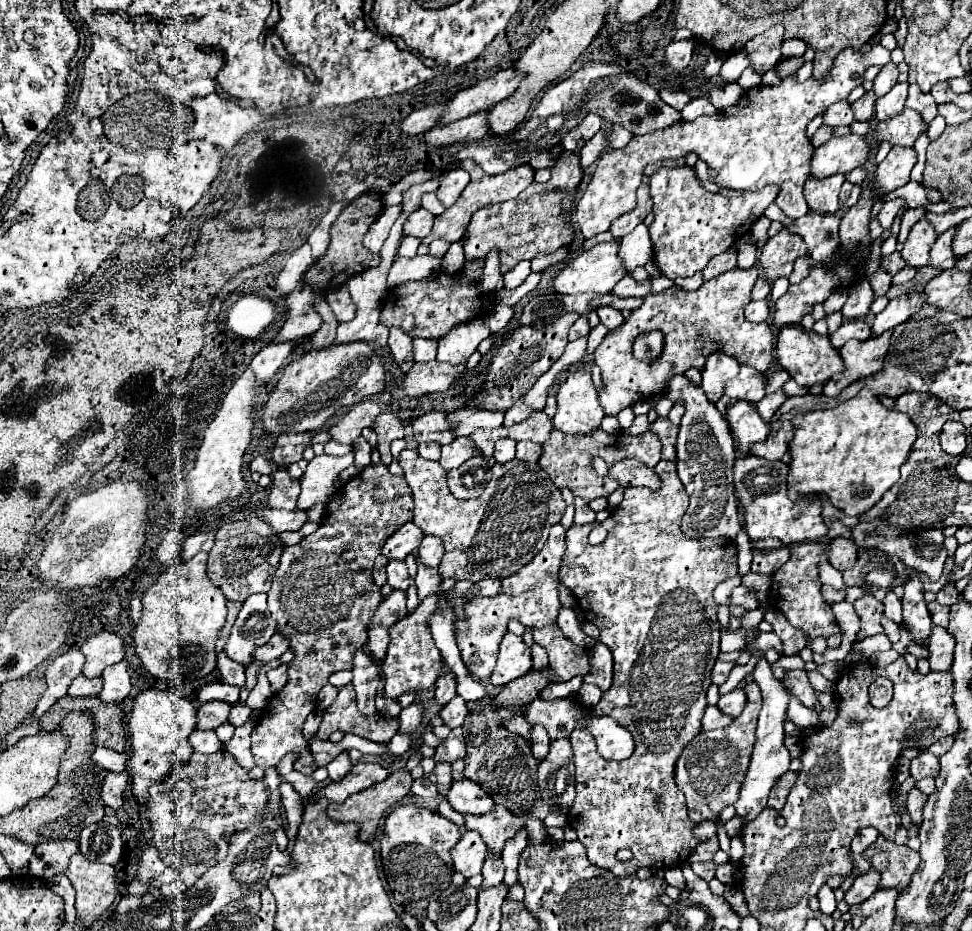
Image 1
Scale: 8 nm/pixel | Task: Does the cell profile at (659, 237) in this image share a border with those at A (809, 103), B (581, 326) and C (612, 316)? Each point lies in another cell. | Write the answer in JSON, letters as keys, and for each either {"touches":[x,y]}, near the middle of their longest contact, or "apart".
{"A":{"touches":[777,193]},"B":"apart","C":"apart"}

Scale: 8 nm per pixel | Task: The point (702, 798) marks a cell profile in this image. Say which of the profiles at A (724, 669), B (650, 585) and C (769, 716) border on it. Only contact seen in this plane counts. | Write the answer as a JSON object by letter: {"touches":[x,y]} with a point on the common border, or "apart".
{"A":"apart","B":{"touches":[677,784]},"C":{"touches":[755,740]}}

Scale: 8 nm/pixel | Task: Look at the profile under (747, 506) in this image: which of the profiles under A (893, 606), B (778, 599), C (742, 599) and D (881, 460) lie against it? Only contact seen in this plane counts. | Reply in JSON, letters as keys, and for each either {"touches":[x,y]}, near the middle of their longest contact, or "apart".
{"A":"apart","B":{"touches":[805,541]},"C":"apart","D":{"touches":[788,479]}}

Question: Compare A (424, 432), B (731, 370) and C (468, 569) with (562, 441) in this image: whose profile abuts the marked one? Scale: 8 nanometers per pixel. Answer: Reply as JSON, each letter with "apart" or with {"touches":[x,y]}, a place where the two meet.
{"A":"apart","B":"apart","C":{"touches":[548,476]}}

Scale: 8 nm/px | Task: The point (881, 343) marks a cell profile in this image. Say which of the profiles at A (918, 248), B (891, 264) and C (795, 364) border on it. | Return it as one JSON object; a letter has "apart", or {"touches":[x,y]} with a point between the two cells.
{"A":"apart","B":"apart","C":{"touches":[839,370]}}

